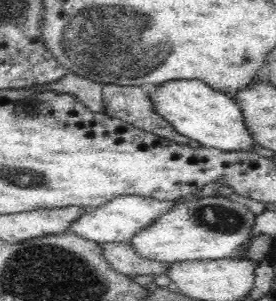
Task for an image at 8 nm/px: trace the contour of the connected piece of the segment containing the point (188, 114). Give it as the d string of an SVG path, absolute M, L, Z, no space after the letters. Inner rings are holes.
M178 79L163 82L151 95L154 111L173 129L186 138L199 141L203 147L221 151L250 151L256 141L245 127L244 115L231 95L209 87L198 79Z

